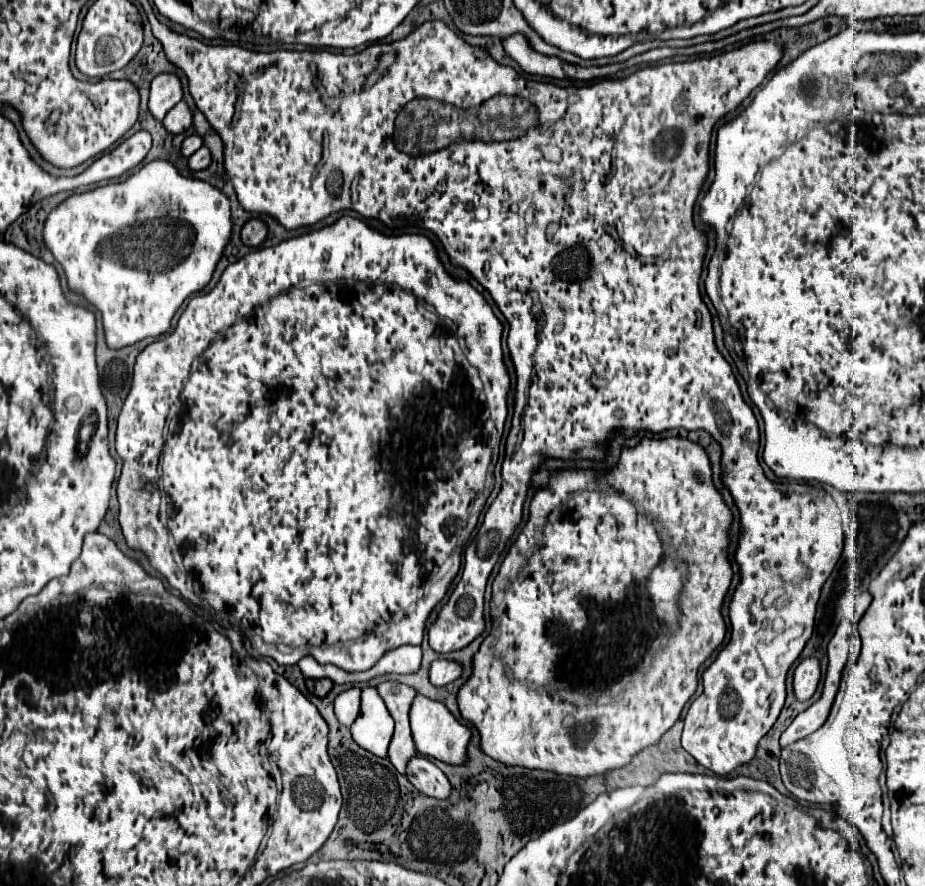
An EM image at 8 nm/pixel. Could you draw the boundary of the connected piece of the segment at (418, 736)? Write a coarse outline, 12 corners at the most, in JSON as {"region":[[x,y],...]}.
{"region":[[418,695],[410,727],[420,755],[468,761],[472,731]]}

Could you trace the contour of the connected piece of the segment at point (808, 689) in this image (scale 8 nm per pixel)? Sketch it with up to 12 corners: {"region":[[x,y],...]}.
{"region":[[804,659],[794,669],[794,697],[808,701],[820,681],[820,663]]}

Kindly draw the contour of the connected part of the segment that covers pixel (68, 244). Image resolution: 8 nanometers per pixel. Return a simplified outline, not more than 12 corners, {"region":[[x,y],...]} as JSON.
{"region":[[150,161],[44,221],[106,345],[160,337],[230,243],[228,197]]}

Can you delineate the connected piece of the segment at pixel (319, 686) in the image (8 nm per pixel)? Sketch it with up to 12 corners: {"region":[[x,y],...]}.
{"region":[[306,679],[306,687],[316,697],[326,697],[330,679]]}

